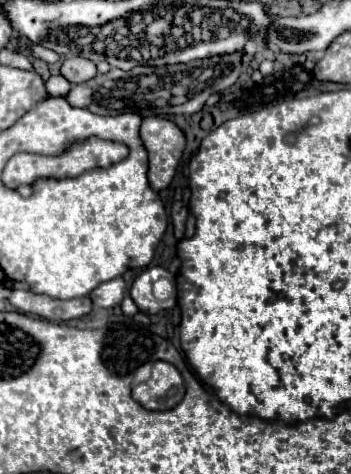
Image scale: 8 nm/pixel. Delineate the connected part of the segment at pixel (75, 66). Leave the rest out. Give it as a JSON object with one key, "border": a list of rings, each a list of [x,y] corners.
{"border":[[[70,56],[62,64],[62,76],[72,84],[82,84],[96,76],[96,64],[80,56]]]}

